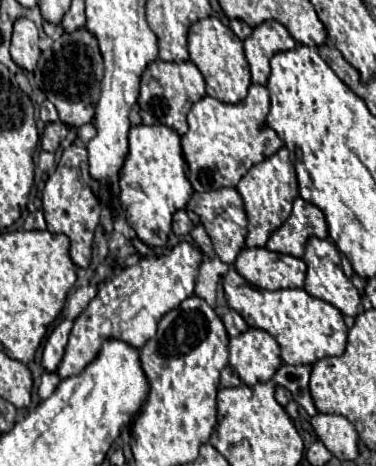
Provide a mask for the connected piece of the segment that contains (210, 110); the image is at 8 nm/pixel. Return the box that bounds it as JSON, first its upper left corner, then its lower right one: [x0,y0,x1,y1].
[181,85,283,191]

